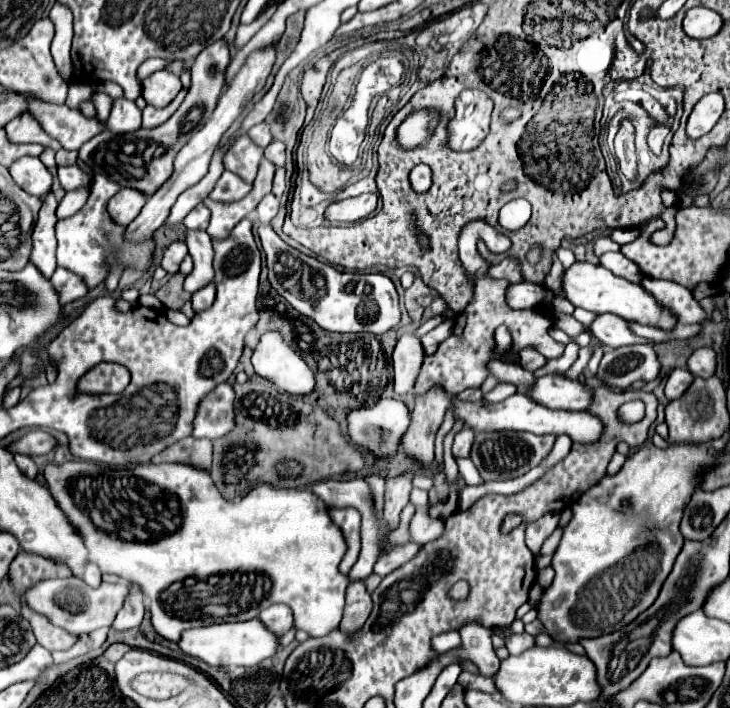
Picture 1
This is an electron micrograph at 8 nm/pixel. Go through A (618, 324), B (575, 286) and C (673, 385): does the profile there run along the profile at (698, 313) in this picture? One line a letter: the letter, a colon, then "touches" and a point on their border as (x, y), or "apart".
A: apart
B: touches (660, 302)
C: apart

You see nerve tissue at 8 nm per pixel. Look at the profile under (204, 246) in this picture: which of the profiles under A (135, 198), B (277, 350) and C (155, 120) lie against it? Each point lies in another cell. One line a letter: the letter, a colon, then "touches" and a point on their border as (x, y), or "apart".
A: apart
B: apart
C: apart

